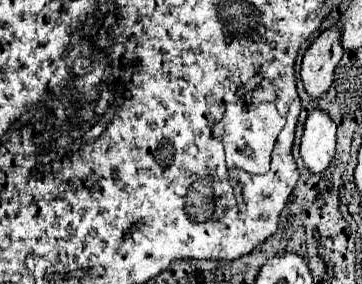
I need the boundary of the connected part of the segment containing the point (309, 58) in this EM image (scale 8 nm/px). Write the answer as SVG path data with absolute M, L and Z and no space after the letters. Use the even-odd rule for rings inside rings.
M329 28L307 48L301 64L301 80L311 98L321 98L333 84L333 72L341 62L343 48L337 40L341 32Z

